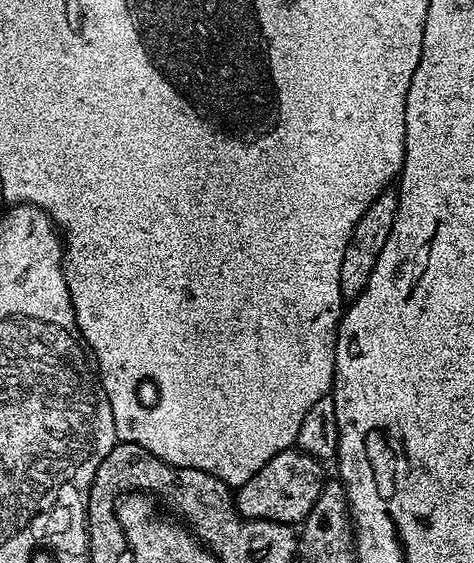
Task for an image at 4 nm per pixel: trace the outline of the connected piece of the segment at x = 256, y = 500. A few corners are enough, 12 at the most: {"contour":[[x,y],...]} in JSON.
{"contour":[[279,452],[235,489],[247,520],[299,525],[326,483],[321,461]]}

